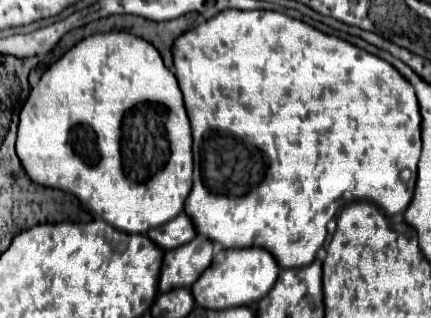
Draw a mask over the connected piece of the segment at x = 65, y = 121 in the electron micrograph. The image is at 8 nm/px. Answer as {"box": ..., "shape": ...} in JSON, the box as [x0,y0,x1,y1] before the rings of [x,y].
{"box":[17,31,193,233],"shape":[[[109,31],[109,33],[95,33],[85,39],[81,39],[77,45],[73,45],[59,61],[55,61],[39,79],[39,83],[33,87],[29,99],[25,101],[21,115],[19,115],[19,131],[17,131],[17,157],[23,165],[23,171],[31,181],[43,187],[59,189],[63,193],[75,195],[83,209],[89,209],[103,217],[109,225],[113,225],[119,231],[125,233],[147,233],[153,227],[159,227],[173,217],[177,217],[183,211],[185,199],[193,185],[193,137],[191,137],[191,125],[187,117],[187,109],[183,103],[181,89],[177,85],[177,77],[165,67],[161,53],[153,47],[153,43],[127,33],[127,31]]]}

